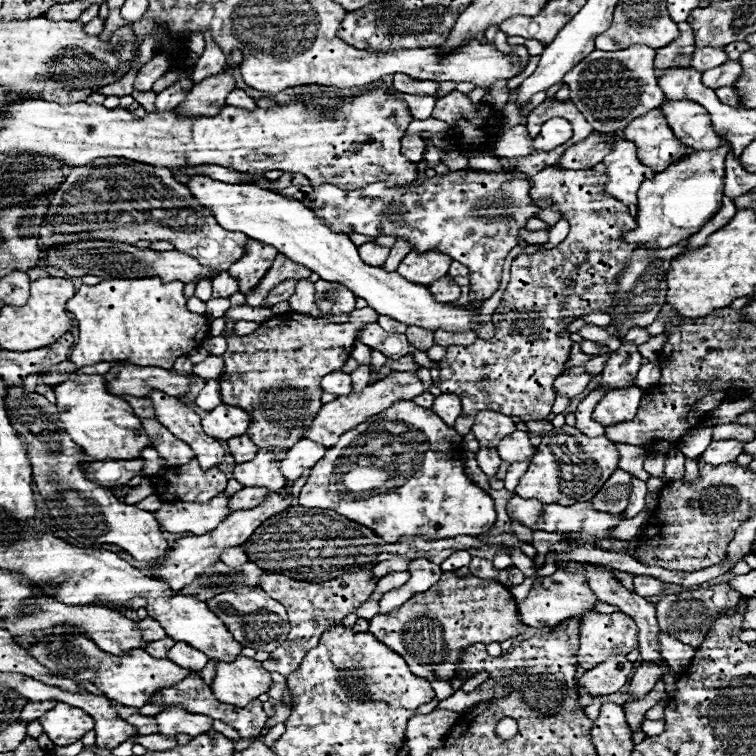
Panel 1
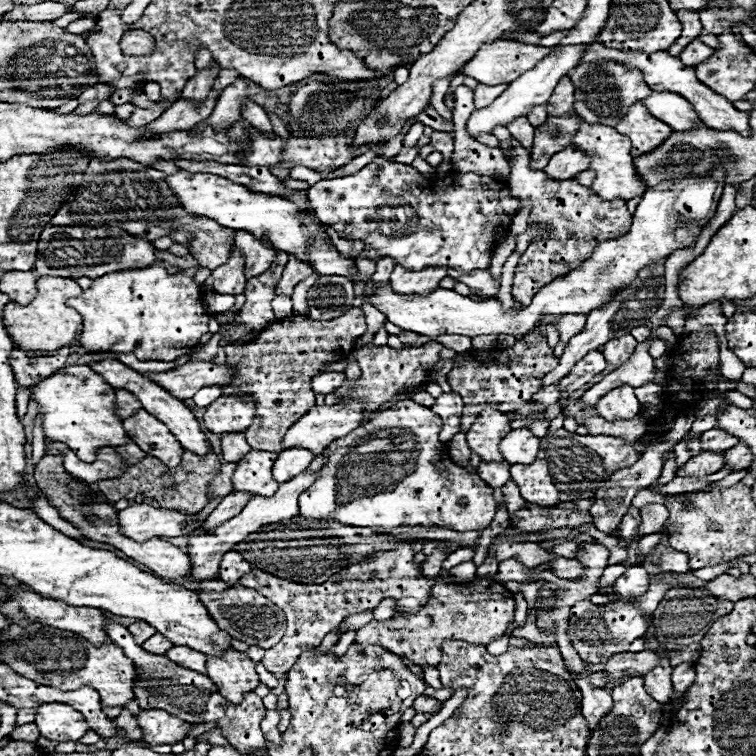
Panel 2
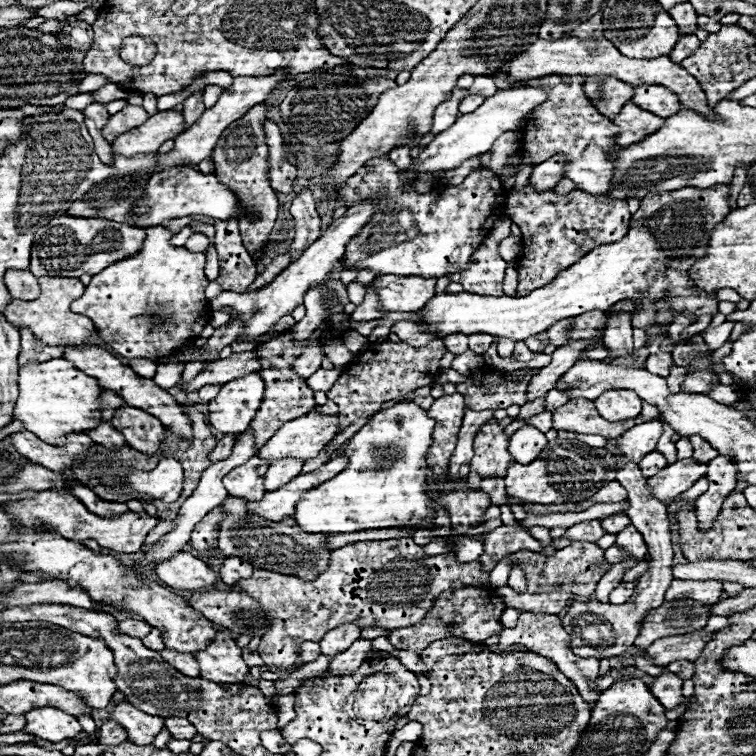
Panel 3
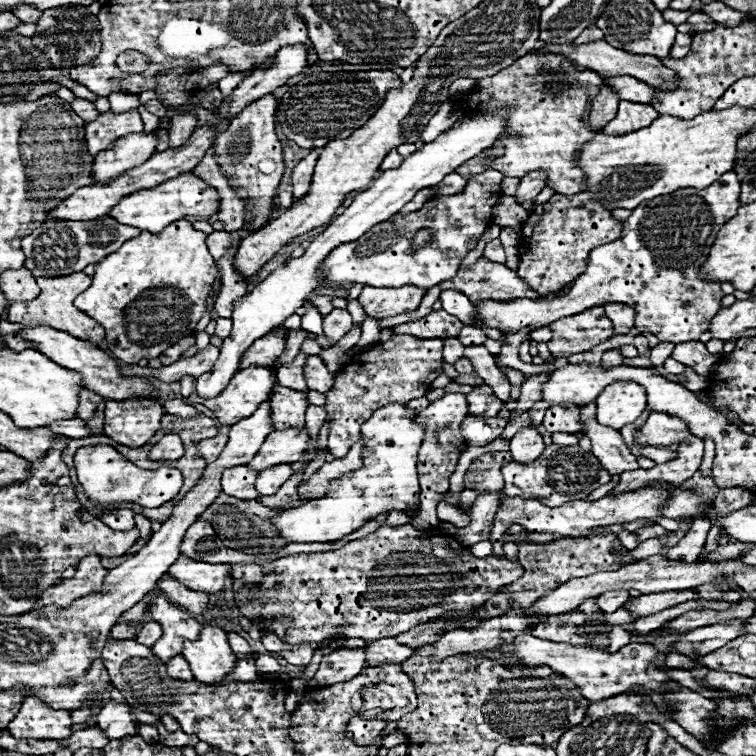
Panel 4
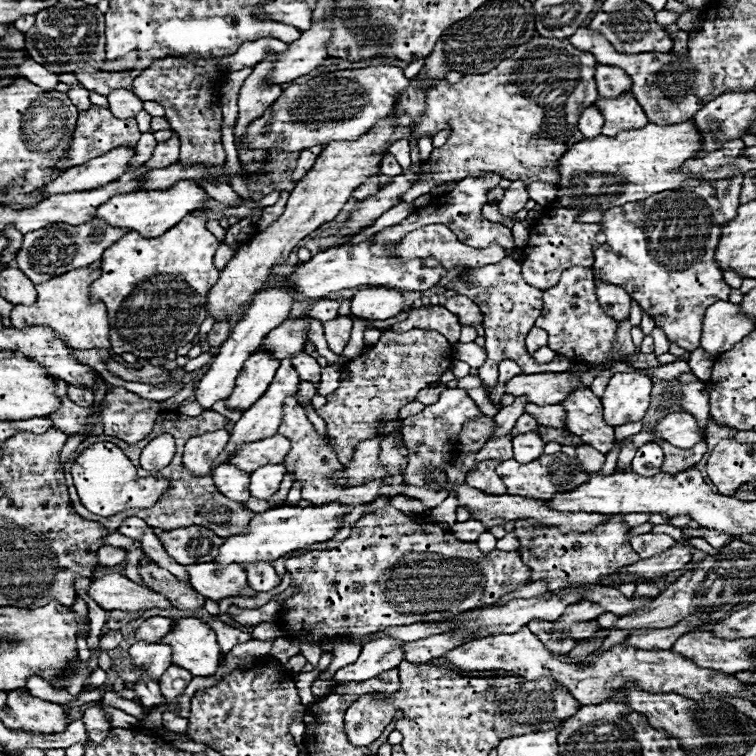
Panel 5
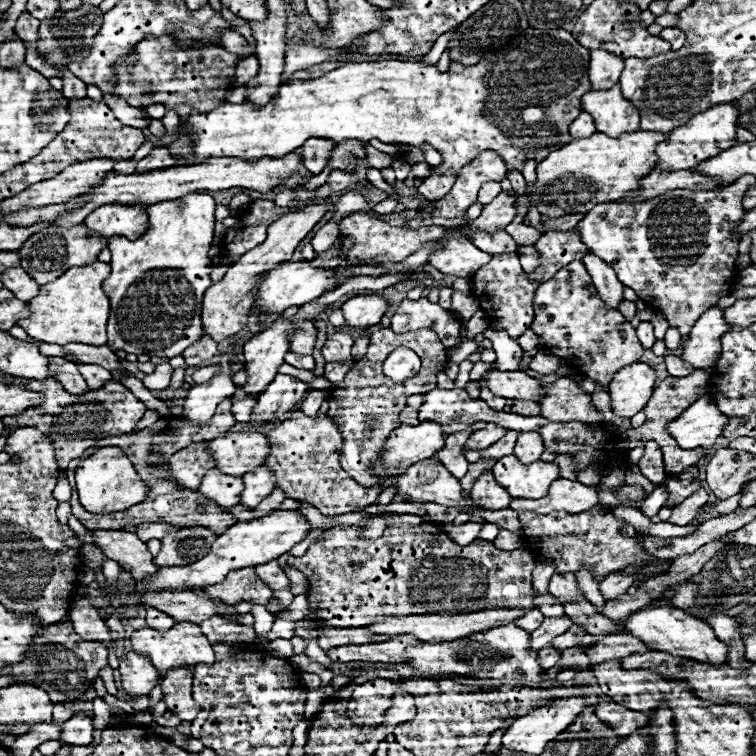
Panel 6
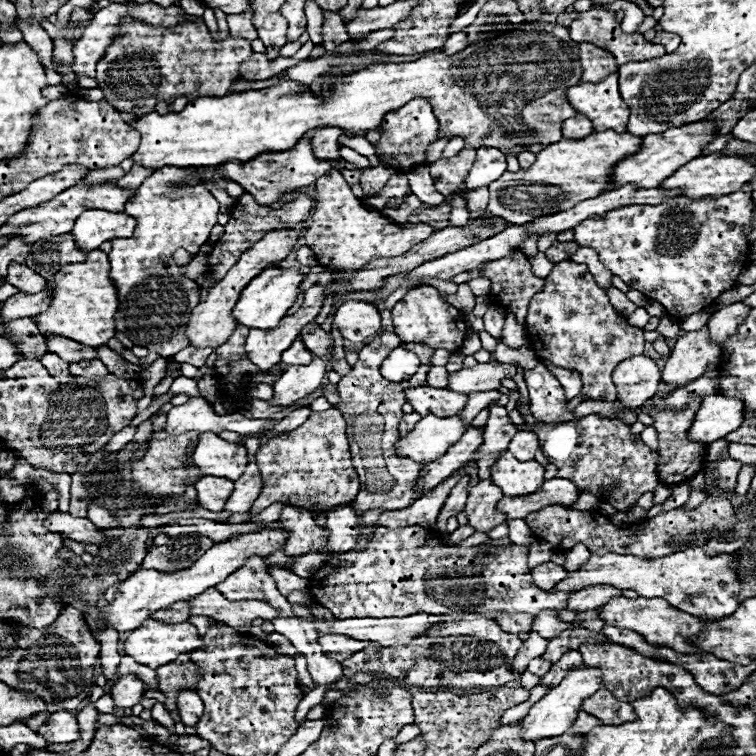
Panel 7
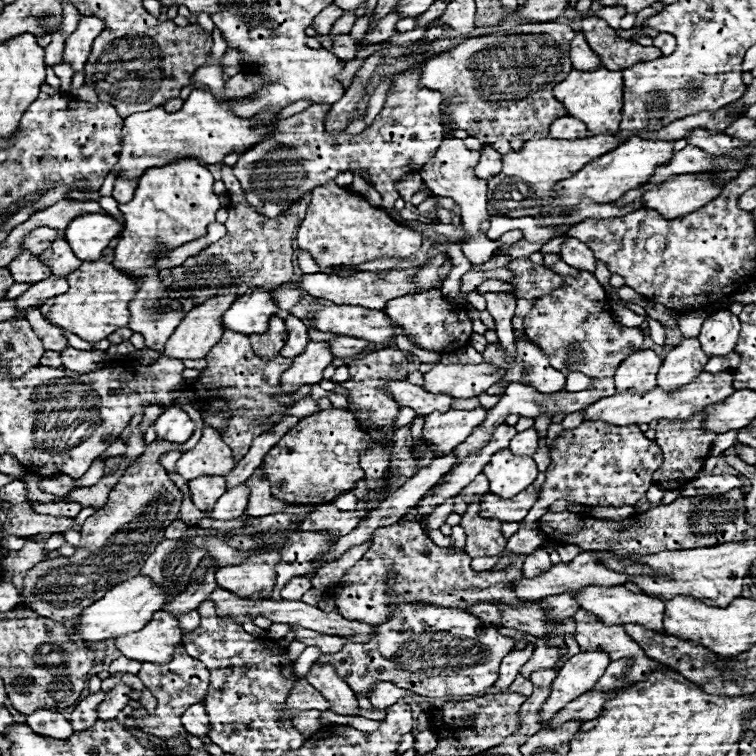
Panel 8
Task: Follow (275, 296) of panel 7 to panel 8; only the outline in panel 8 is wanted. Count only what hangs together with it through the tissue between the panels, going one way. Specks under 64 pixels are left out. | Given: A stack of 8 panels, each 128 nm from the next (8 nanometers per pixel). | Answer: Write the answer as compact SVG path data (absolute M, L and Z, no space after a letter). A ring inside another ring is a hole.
M250 288L238 296L222 318L224 328L246 334L266 332L270 318L280 310L272 292L274 288Z

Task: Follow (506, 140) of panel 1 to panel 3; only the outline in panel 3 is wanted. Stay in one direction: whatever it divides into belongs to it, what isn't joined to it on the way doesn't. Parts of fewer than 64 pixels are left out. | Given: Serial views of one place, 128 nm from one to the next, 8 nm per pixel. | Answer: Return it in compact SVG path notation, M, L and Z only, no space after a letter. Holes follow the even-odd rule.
M532 184L524 186L522 192L514 188L506 198L506 214L512 222L522 228L522 256L518 258L518 290L516 296L526 296L542 284L550 284L554 276L580 260L598 244L610 244L622 240L630 230L630 212L624 200L610 196L592 196L582 190L558 194L554 190L536 192ZM480 368L456 384L456 390L466 396L466 406L472 410L498 410L526 404L526 384L538 374L532 368L524 376L502 372L496 368Z

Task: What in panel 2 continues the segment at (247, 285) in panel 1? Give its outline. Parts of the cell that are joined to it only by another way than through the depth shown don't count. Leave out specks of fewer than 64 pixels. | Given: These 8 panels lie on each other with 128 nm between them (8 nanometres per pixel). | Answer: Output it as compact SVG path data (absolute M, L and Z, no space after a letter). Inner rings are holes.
M236 232L236 248L244 256L244 276L254 278L266 268L270 268L272 258L276 256L274 248L262 244L262 240L254 240L248 232Z

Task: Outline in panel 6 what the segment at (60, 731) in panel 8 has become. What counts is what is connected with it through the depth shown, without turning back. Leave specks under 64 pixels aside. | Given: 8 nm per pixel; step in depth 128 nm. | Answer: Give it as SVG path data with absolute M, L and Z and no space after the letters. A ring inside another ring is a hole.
M78 712L70 720L64 722L64 730L60 734L60 742L86 746L86 744L92 742L92 730L94 730L92 718L86 712Z

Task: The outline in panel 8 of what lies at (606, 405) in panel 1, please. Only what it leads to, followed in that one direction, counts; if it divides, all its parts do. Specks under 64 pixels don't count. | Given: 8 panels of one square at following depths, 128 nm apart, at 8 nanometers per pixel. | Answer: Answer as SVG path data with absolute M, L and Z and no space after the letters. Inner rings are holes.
M640 350L628 356L616 370L616 390L644 394L654 390L662 360L652 350Z

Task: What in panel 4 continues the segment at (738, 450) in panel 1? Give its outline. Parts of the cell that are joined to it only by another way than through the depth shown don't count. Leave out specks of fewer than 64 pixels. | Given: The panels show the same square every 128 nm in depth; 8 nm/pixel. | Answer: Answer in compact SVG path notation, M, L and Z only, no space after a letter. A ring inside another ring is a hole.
M646 486L646 488L634 490L634 492L624 492L618 498L606 496L606 498L600 498L596 502L574 500L574 502L566 502L558 508L548 508L548 506L540 504L538 500L518 500L518 498L502 496L502 504L500 504L500 510L496 512L490 538L492 538L494 548L500 550L500 538L508 530L510 524L522 524L528 532L554 532L560 536L578 536L578 534L582 534L590 528L596 528L596 526L620 524L620 522L638 520L638 518L658 520L658 518L664 518L660 508L666 504L668 498L670 498L670 490L660 488L660 486Z

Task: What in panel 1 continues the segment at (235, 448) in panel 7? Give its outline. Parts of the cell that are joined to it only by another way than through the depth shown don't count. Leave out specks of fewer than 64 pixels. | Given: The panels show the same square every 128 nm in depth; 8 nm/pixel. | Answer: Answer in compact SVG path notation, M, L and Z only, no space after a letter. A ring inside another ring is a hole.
M410 372L388 374L388 376L380 378L378 382L366 386L362 392L348 394L348 396L338 396L334 402L324 404L322 410L316 414L310 430L306 432L306 438L314 440L318 444L326 444L326 448L330 448L330 446L334 446L338 442L338 438L342 434L346 434L350 428L356 428L366 418L384 412L386 408L390 408L398 400L412 400L412 398L420 396L422 392L424 392L424 384L416 374L410 374Z

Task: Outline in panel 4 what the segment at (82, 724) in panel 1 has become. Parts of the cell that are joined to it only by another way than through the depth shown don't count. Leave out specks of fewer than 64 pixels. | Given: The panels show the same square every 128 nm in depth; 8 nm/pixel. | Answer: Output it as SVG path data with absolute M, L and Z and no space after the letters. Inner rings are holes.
M28 696L22 702L20 714L8 724L14 738L36 740L64 740L72 734L70 710L54 710L46 702Z

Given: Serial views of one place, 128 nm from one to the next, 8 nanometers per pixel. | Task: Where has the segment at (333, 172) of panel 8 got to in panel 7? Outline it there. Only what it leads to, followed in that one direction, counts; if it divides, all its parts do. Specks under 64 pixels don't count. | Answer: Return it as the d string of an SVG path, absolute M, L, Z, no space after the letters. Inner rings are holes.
M414 98L414 100L410 100L410 104L406 104L398 112L390 112L386 116L386 120L382 122L380 134L382 134L382 138L376 144L378 160L400 172L412 170L416 164L424 162L424 158L426 158L424 152L426 152L428 144L438 140L438 122L436 122L436 116L432 114L430 102L422 100L422 98ZM302 138L292 150L286 150L286 152L266 152L262 156L256 156L256 160L226 162L220 168L222 168L220 170L222 178L238 182L246 192L250 192L256 198L258 204L270 206L272 202L280 200L282 194L294 192L294 190L298 190L302 186L308 186L308 184L316 182L320 176L324 176L332 168L332 162L314 158L310 142L306 138Z

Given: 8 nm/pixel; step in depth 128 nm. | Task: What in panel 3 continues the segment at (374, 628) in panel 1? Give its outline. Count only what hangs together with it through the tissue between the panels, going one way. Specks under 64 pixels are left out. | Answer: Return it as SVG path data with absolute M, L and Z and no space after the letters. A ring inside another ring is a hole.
M454 588L454 590L446 590L442 592L434 606L428 610L428 614L414 626L406 626L406 628L396 628L392 630L386 638L390 640L390 644L398 650L410 650L410 652L422 652L424 648L428 648L434 640L442 640L442 638L462 638L462 640L470 640L474 644L484 642L486 638L502 632L502 622L500 616L506 610L506 604L502 602L502 598L496 594L496 588ZM366 638L354 640L348 650L334 656L334 660L328 666L328 672L346 674L346 672L358 670L362 666L362 662L370 656L370 650L372 650L372 640L366 640Z

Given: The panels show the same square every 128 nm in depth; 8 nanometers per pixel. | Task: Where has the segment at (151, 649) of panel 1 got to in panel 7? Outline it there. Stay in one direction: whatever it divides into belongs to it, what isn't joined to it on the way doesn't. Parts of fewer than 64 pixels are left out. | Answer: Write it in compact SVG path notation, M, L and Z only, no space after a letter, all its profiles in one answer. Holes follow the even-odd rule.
M178 602L178 604L172 604L170 608L160 608L158 612L152 614L152 618L160 620L164 624L186 622L188 620L188 604L186 602Z

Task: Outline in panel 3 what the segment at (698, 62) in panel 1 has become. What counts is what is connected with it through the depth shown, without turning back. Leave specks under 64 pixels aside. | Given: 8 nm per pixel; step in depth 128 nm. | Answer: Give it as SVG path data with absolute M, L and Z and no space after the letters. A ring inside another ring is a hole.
M690 34L690 36L680 36L680 40L678 40L678 44L672 48L672 52L668 54L670 56L670 60L674 60L676 64L680 64L684 58L688 58L692 52L696 52L698 48L700 48L700 40L694 36L694 34Z

